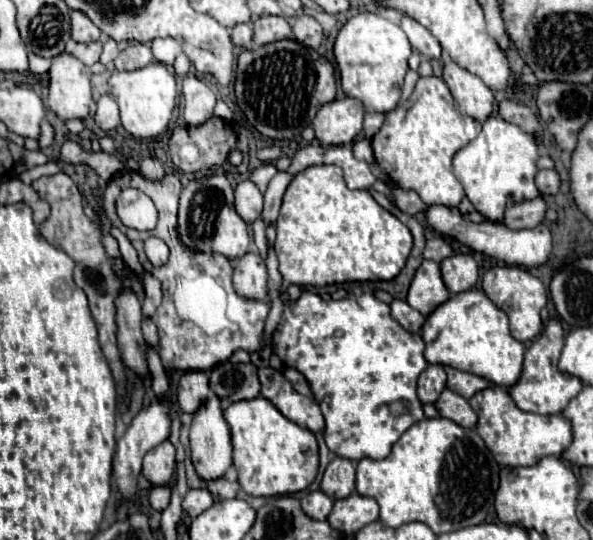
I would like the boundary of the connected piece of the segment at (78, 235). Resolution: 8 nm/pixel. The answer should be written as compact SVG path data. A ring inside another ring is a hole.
M57 173L57 175L51 175L51 177L41 177L37 181L33 181L33 189L51 205L51 215L49 215L49 221L45 221L43 225L39 225L39 231L41 235L51 243L55 245L57 249L65 251L71 259L75 259L75 273L73 273L73 279L75 279L75 285L79 289L85 291L87 299L89 299L89 309L91 309L91 315L93 315L93 321L97 325L97 333L99 333L99 345L109 361L109 367L115 375L115 379L119 381L119 395L123 393L123 365L121 365L121 353L117 349L117 339L115 339L115 305L113 305L113 299L119 295L119 291L123 287L131 287L139 299L145 297L143 293L143 287L139 283L139 279L129 271L129 277L125 281L121 281L113 269L107 265L107 255L103 251L103 245L101 245L101 229L97 223L93 223L85 211L83 211L83 201L81 201L81 193L77 189L77 185L65 175L65 173Z

